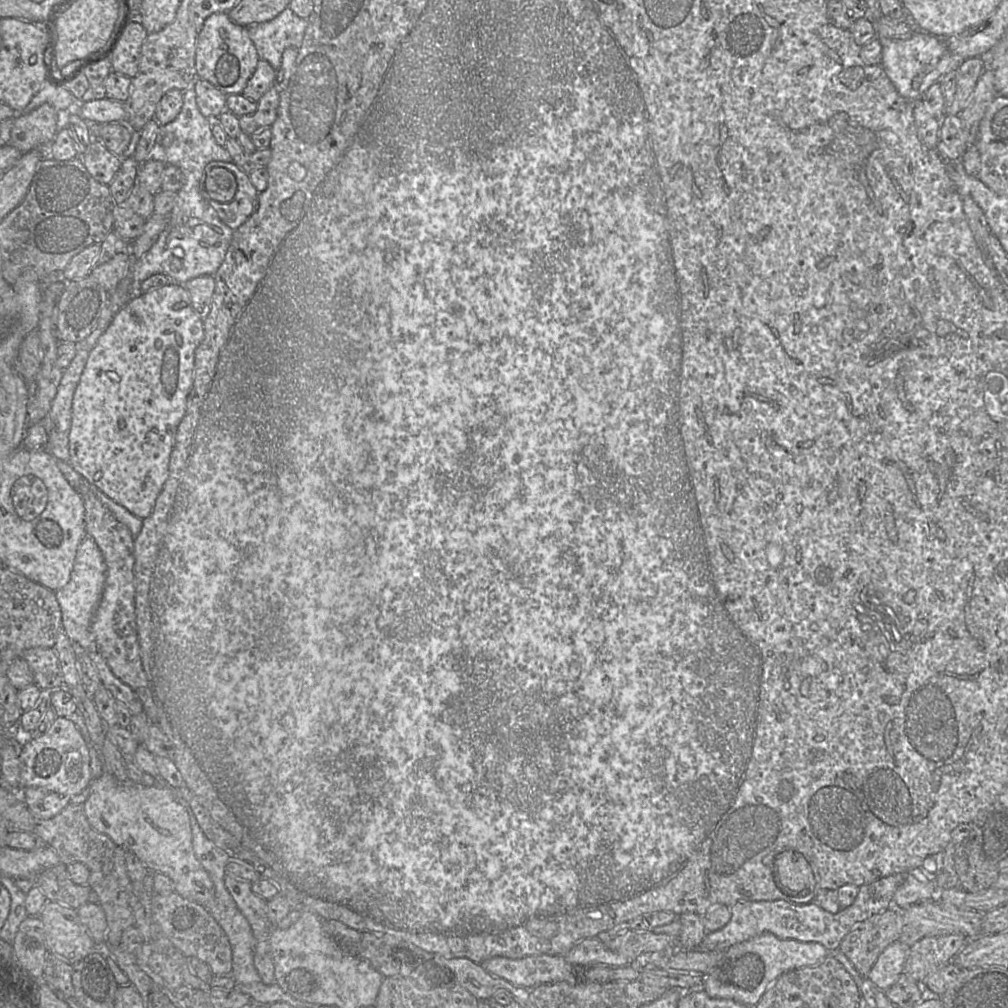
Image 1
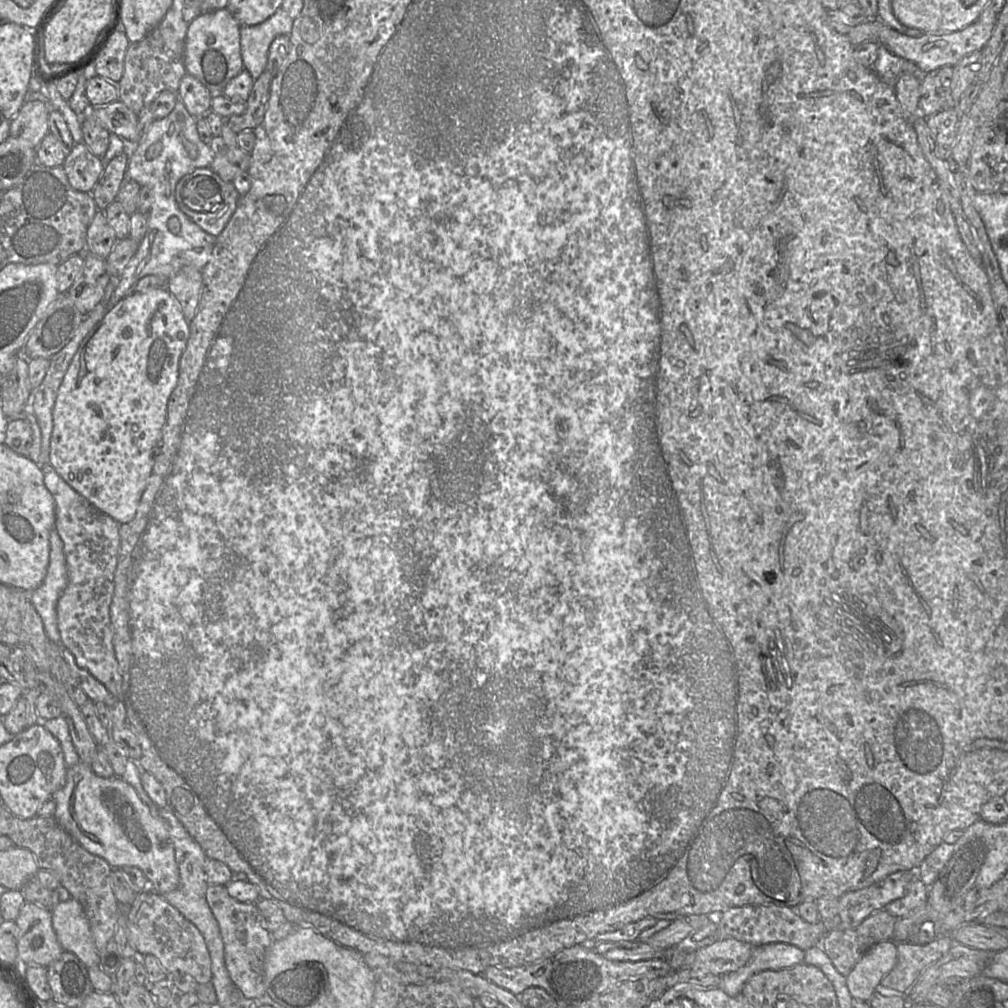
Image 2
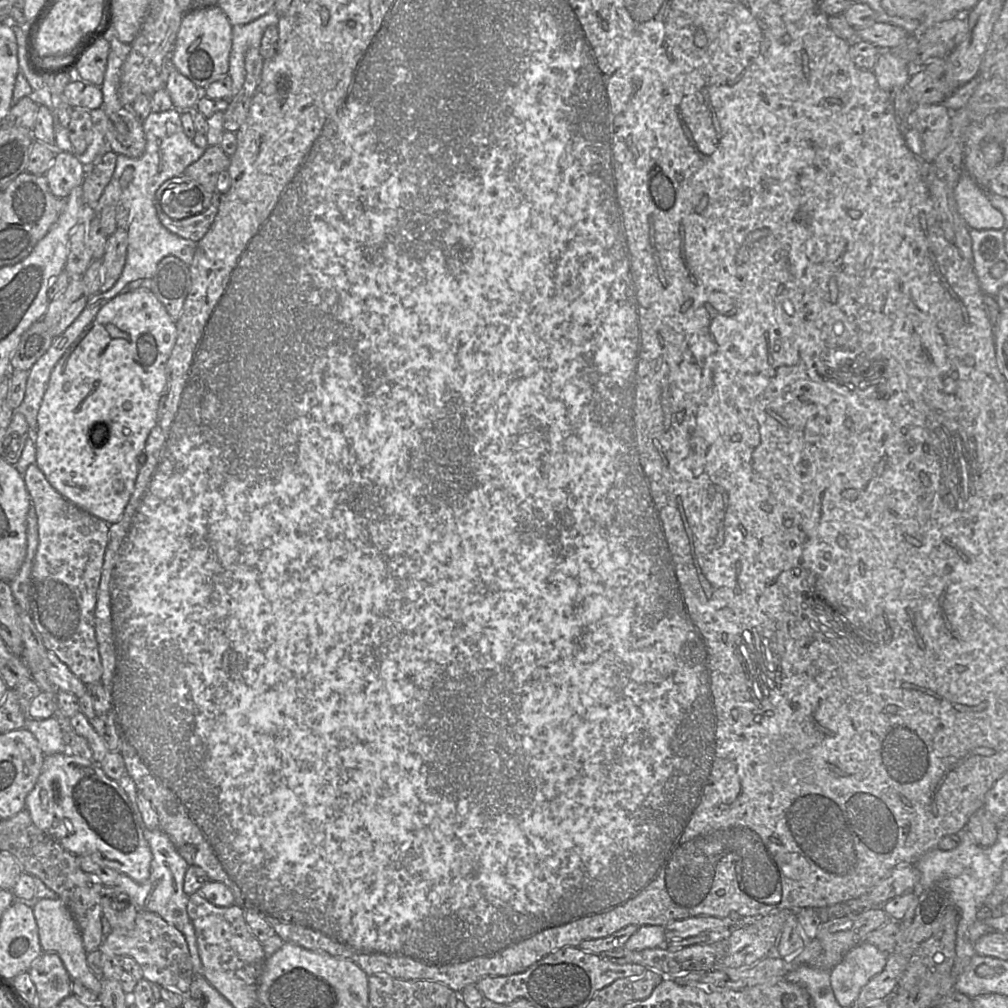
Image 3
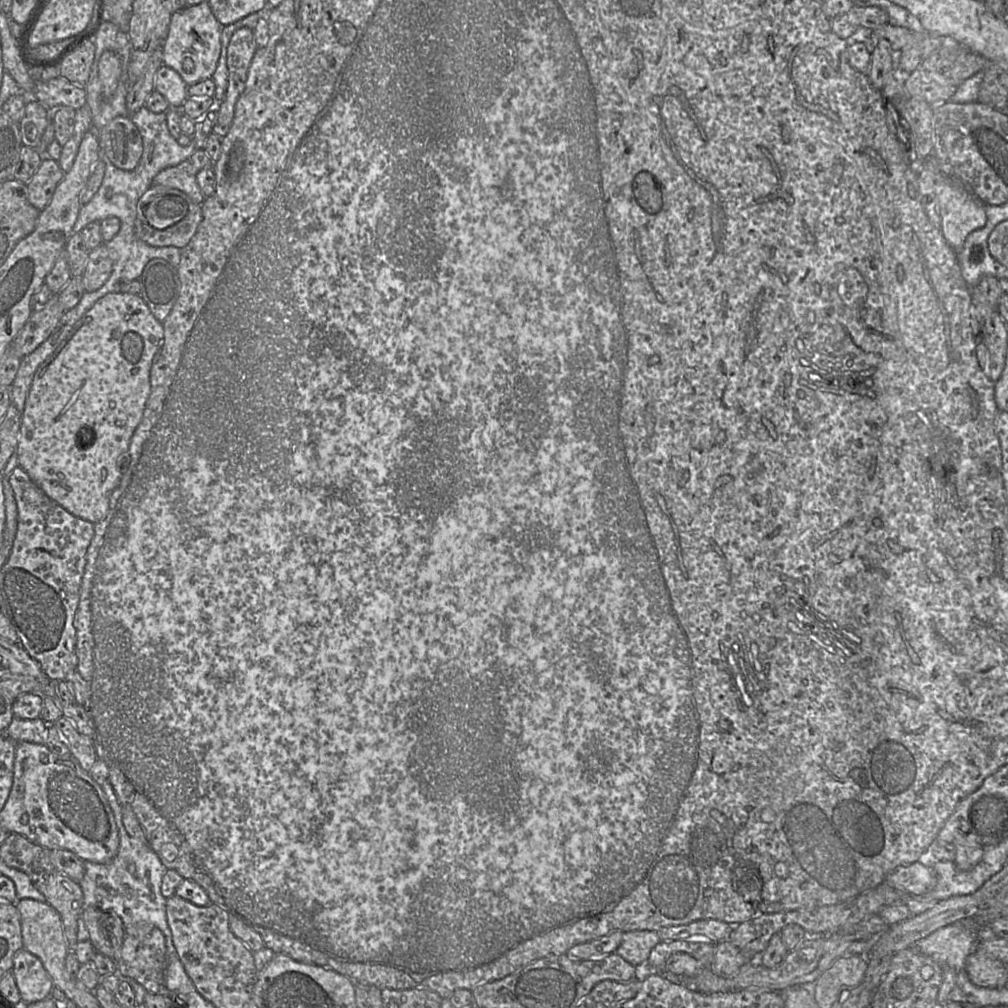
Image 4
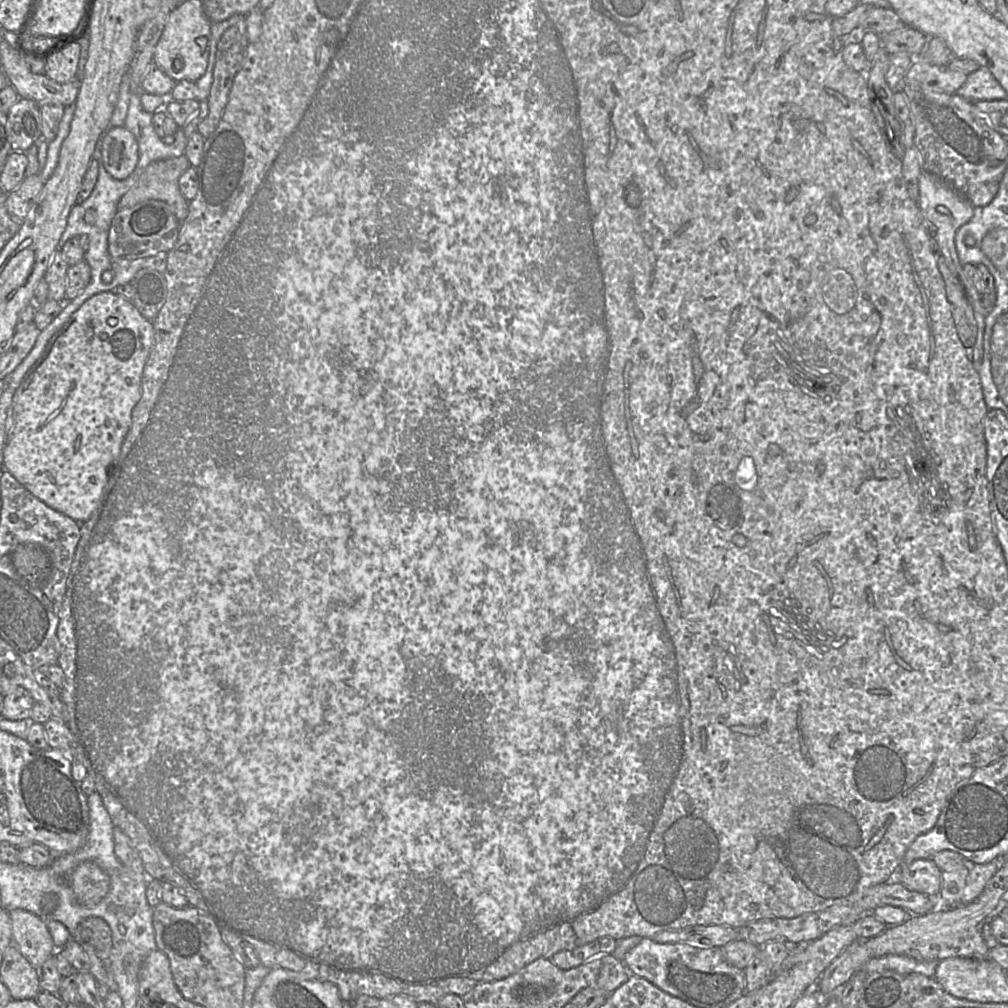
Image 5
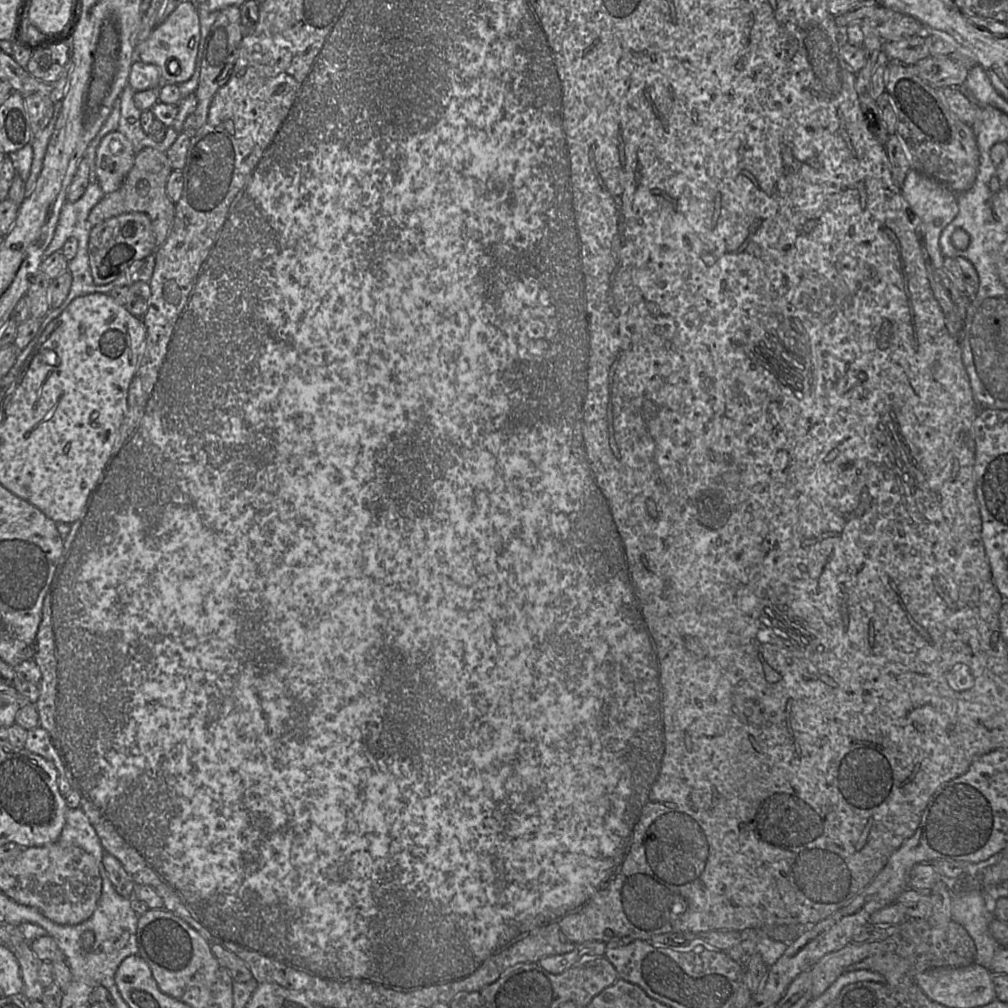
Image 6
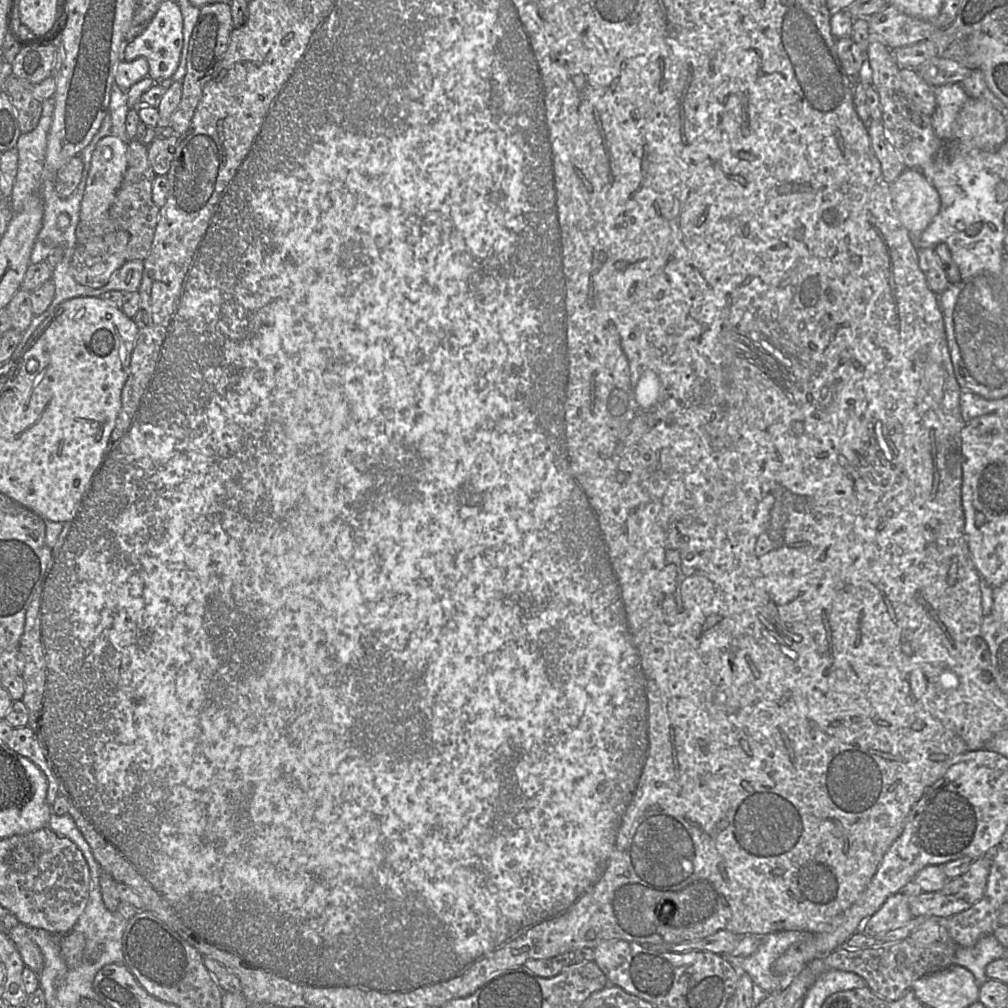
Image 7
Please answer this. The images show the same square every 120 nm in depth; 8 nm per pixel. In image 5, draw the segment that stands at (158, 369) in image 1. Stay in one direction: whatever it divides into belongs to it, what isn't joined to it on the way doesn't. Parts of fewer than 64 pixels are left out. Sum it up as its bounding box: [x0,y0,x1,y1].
[1,291,153,524]

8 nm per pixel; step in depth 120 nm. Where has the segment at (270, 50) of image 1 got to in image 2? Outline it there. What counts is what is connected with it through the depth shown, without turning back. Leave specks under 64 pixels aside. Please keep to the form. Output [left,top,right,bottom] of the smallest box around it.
[240,9,292,80]

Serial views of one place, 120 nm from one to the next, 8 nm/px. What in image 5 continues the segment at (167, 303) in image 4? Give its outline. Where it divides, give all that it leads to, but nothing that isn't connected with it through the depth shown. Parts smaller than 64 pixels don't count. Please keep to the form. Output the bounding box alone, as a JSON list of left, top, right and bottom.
[130,268,167,322]

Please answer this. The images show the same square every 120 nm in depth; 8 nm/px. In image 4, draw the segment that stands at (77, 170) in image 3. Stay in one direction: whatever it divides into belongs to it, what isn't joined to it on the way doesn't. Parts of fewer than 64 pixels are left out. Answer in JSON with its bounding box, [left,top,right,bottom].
[27,159,65,211]

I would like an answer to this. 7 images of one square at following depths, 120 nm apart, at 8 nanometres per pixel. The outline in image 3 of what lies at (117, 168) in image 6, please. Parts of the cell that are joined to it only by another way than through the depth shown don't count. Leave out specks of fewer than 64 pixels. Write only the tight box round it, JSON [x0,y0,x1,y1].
[89,107,146,158]

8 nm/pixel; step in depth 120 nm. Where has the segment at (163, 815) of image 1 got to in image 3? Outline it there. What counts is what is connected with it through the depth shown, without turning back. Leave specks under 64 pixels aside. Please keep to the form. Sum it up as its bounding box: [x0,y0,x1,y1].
[25,753,152,882]

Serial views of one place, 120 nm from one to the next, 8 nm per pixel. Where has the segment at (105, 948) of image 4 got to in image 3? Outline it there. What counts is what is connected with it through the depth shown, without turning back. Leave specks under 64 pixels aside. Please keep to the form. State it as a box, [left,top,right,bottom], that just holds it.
[101,892,137,933]

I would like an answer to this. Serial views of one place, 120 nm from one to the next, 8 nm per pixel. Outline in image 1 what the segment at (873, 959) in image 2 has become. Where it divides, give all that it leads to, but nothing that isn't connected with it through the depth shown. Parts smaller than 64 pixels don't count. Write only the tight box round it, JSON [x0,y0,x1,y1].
[866,940,908,989]

